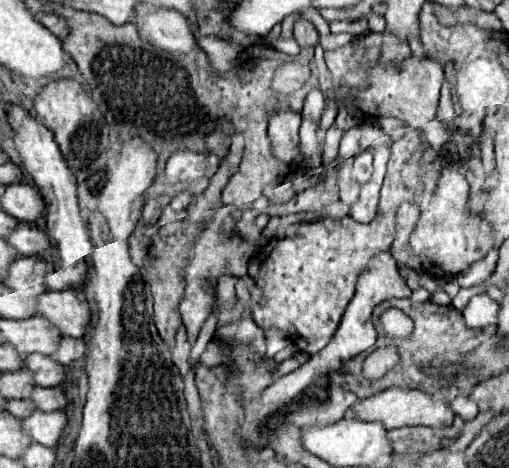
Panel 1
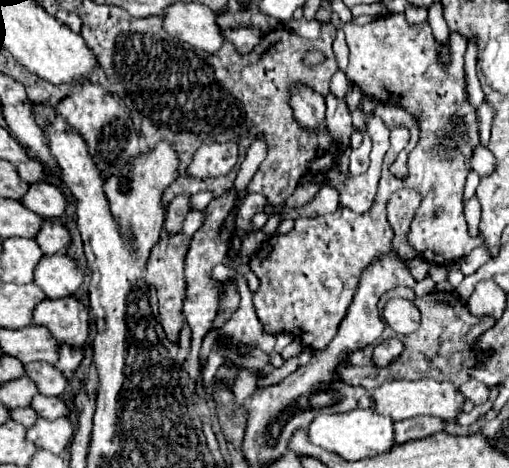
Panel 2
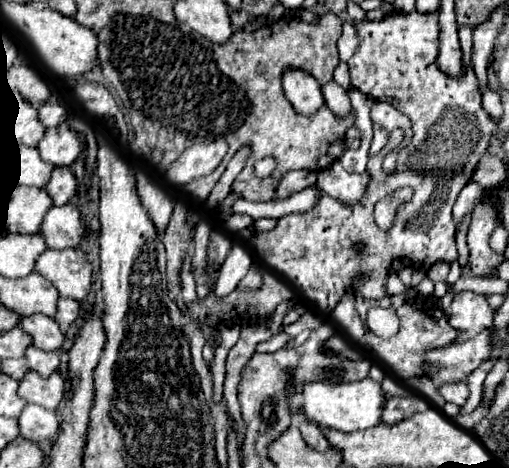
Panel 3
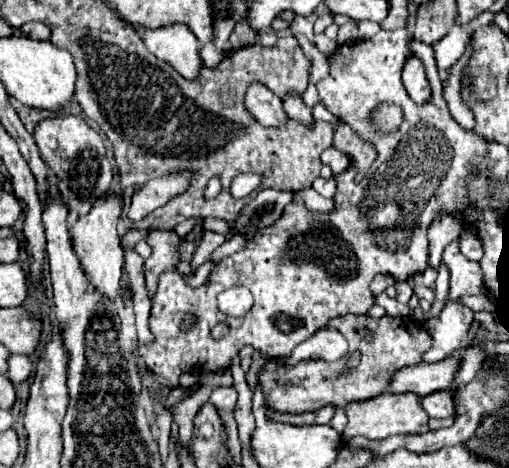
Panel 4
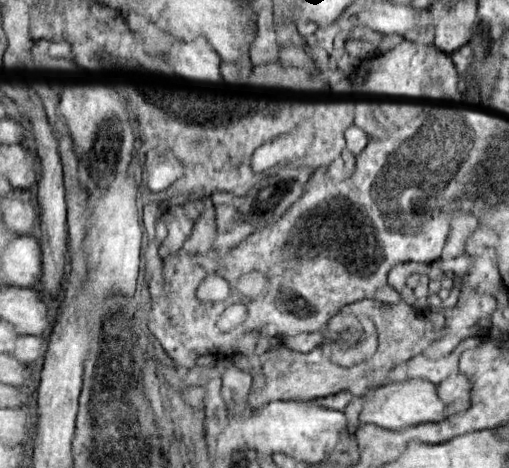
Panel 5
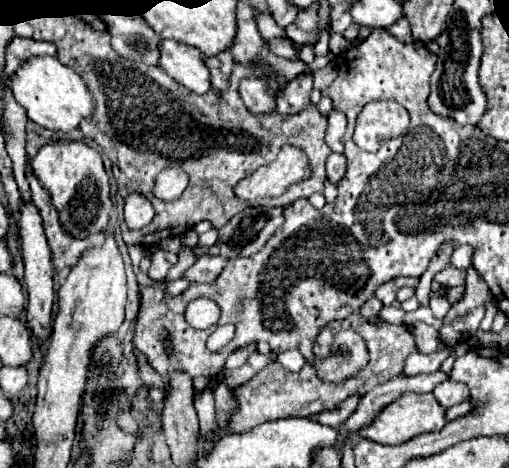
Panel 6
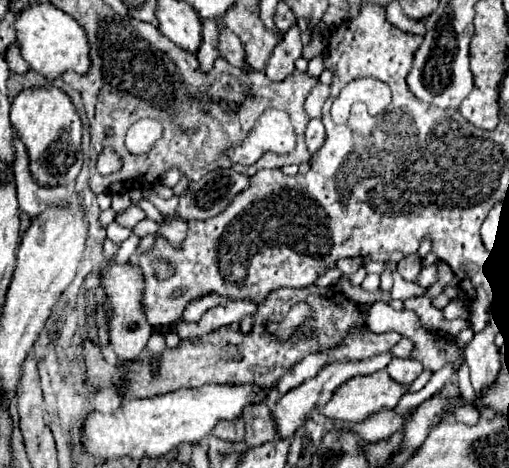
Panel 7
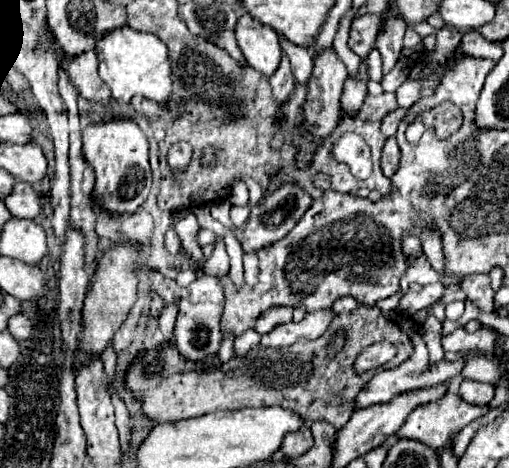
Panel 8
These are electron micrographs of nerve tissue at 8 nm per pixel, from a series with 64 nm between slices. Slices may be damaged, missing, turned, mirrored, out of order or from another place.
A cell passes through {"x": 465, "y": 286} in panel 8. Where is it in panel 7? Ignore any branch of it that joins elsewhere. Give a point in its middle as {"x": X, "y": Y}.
{"x": 410, "y": 269}

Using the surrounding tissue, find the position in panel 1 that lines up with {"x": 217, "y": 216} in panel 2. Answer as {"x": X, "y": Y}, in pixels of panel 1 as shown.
{"x": 216, "y": 216}

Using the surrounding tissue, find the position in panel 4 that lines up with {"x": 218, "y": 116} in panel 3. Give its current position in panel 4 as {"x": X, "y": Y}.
{"x": 192, "y": 138}

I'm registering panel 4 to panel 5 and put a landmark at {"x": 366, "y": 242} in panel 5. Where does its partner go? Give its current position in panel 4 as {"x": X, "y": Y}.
{"x": 347, "y": 258}

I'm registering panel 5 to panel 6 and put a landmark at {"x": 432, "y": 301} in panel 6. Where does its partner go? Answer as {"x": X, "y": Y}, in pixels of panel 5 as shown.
{"x": 443, "y": 289}

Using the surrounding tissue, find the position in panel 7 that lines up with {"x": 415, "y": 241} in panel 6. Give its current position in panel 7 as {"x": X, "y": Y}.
{"x": 383, "y": 218}

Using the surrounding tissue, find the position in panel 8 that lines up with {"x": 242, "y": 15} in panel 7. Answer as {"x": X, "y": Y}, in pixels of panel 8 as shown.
{"x": 316, "y": 35}

